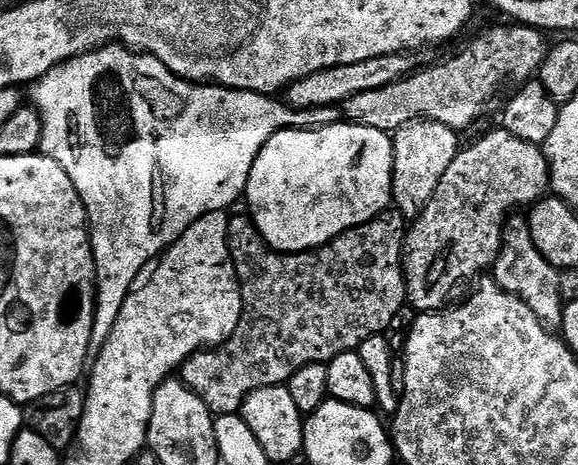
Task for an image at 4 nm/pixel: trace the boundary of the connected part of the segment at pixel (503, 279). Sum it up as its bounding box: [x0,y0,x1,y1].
[492,213,562,329]

